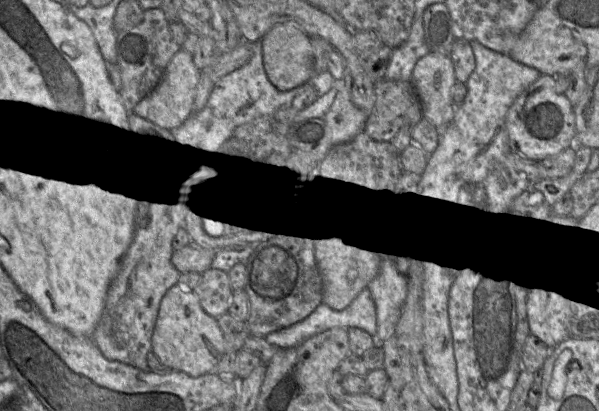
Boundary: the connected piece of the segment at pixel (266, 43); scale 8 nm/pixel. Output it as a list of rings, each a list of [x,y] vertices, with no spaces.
[[[282,23],[270,29],[260,40],[263,63],[269,81],[285,92],[309,82],[315,73],[315,58],[309,37],[294,23]]]

